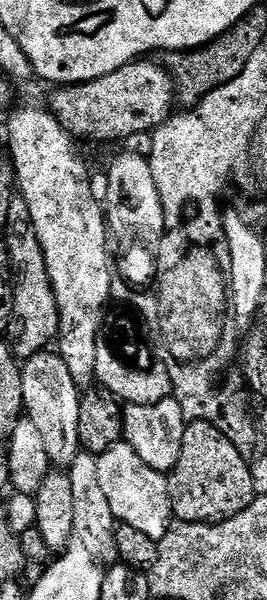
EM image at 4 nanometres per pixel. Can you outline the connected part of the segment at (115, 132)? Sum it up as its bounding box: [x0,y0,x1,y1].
[47,58,175,140]

